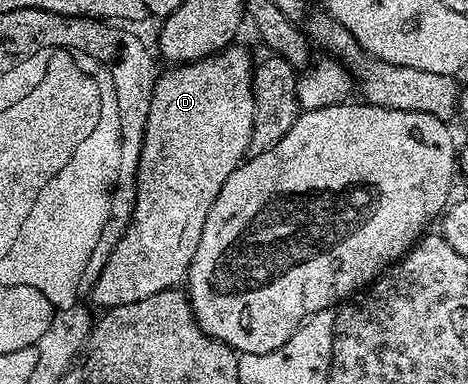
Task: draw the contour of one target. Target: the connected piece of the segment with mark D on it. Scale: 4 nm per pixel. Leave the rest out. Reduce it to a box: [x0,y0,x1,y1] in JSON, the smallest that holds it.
[90,43,254,311]

